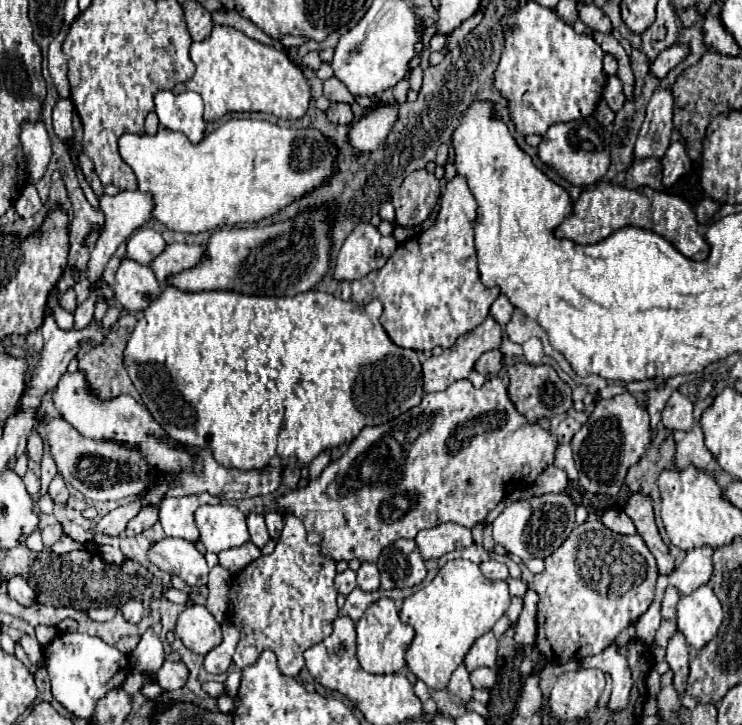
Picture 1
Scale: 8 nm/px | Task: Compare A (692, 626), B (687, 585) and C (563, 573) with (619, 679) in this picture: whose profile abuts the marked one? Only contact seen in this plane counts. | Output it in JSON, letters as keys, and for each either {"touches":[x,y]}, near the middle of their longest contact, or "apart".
{"A":"apart","B":"apart","C":{"touches":[596,653]}}

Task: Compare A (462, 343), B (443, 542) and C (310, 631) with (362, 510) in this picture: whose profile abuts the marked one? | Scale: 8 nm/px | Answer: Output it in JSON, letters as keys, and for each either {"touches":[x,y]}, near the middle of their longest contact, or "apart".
{"A":{"touches":[446,387]},"B":{"touches":[442,523]},"C":{"touches":[307,536]}}

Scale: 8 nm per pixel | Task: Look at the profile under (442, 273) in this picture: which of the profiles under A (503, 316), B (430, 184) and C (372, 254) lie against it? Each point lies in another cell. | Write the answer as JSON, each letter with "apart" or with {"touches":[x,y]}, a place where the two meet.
{"A":{"touches":[492,303]},"B":{"touches":[438,199]},"C":{"touches":[374,269]}}

